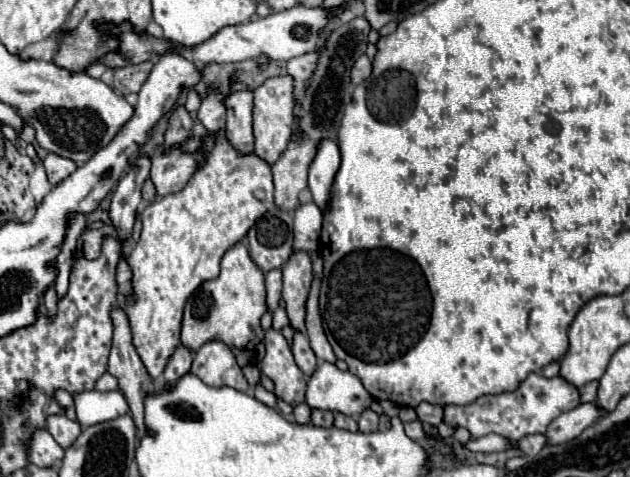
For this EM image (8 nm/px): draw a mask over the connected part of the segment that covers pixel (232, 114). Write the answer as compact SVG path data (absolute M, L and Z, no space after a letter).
M233 83L233 89L225 99L225 107L227 107L227 139L243 155L253 153L251 105L253 105L253 93L247 91L243 85Z

